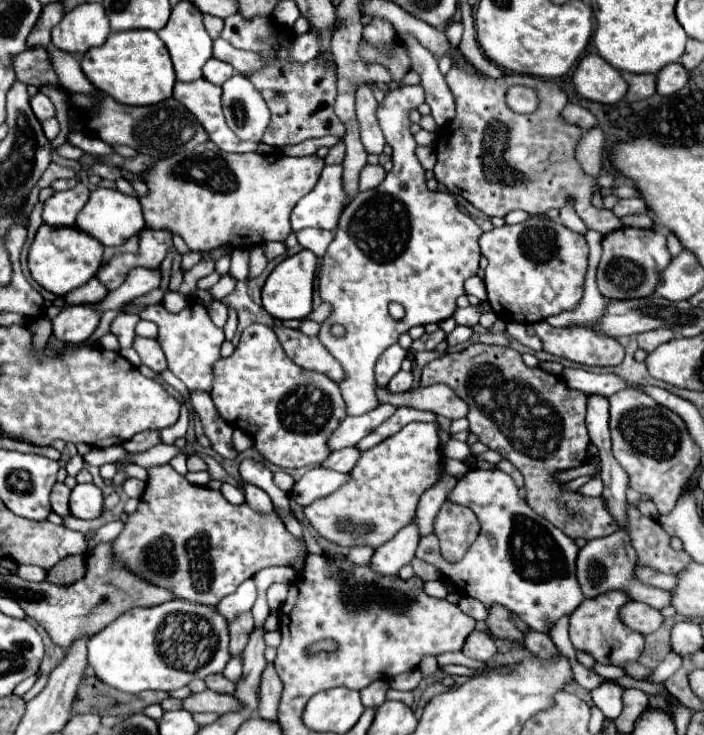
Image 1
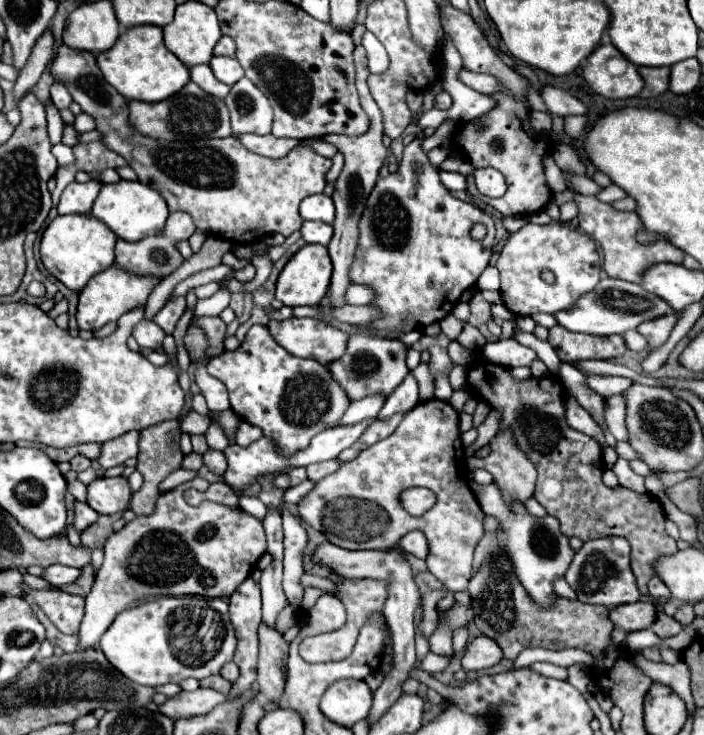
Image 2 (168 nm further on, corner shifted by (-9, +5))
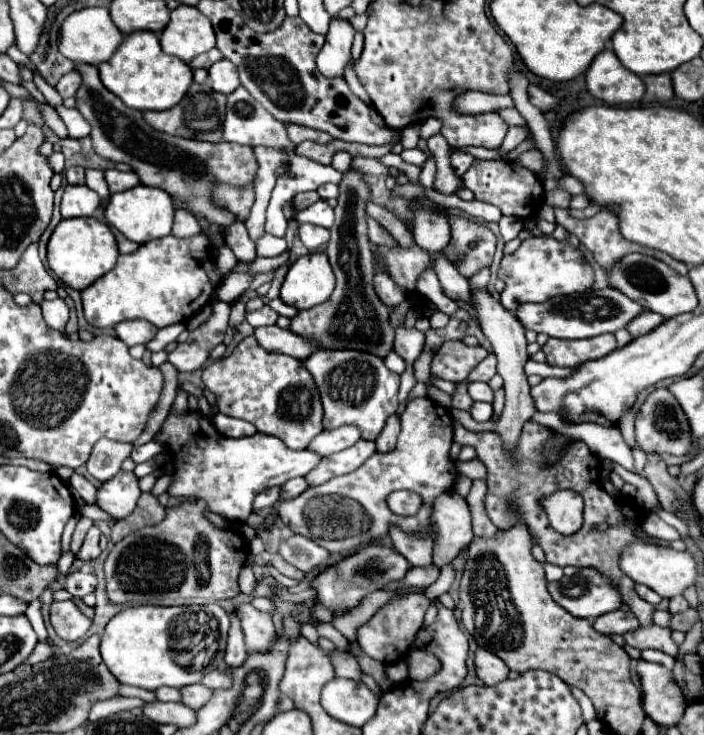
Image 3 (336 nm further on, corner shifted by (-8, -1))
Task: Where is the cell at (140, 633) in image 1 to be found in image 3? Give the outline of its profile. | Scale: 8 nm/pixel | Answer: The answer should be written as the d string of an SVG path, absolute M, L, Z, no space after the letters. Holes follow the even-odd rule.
M141 604L133 608L125 608L115 614L105 632L101 636L101 656L109 670L121 684L139 686L145 690L157 690L161 686L189 686L201 682L201 678L225 666L225 646L229 632L229 616L219 604L203 604L203 606L151 606Z

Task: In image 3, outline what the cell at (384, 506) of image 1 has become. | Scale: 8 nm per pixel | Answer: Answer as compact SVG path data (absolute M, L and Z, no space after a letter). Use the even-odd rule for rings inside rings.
M417 398L407 404L405 412L401 414L401 434L397 440L397 446L391 452L375 452L371 458L365 460L357 470L345 476L335 476L333 480L321 484L321 486L311 486L303 494L299 494L293 500L285 500L279 504L279 516L281 520L301 536L307 536L315 544L323 546L329 552L357 552L373 542L381 542L389 536L389 526L399 526L405 534L415 534L419 538L433 538L433 524L431 524L431 514L433 514L433 502L437 496L449 492L449 488L455 488L457 482L457 468L455 462L449 458L449 450L453 444L453 418L447 408L441 404L435 404L433 400ZM395 490L413 490L423 496L423 506L415 516L397 516L387 508L387 496Z

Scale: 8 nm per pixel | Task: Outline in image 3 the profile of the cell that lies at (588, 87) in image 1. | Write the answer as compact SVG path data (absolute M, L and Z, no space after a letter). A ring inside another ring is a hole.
M609 48L595 56L585 72L585 82L593 98L611 106L635 104L645 94L643 80L629 72Z

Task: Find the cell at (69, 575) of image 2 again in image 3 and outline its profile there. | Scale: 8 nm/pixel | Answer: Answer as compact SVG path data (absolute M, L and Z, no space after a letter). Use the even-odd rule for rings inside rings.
M81 570L69 574L63 582L65 590L71 594L71 596L77 596L77 598L83 598L85 594L93 592L95 586L97 586L97 578L93 574L85 574Z

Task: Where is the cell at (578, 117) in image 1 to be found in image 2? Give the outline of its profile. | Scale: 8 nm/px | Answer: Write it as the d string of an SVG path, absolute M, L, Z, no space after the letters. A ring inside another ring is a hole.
M542 86L540 96L548 110L558 116L568 116L568 114L586 114L586 106L574 98L570 92L554 86Z

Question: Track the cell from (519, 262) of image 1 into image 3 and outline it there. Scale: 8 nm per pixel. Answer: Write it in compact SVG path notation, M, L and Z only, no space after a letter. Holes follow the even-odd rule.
M531 236L523 240L513 254L503 256L497 276L505 284L499 302L511 312L525 302L545 302L559 294L587 292L595 282L593 268L585 254L569 242L559 242L553 236Z

